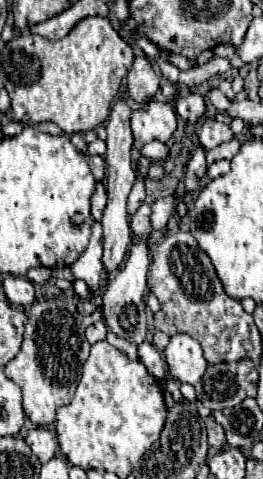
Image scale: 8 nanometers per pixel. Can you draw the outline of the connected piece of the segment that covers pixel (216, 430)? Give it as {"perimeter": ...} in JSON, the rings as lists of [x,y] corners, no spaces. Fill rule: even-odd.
{"perimeter":[[[207,417],[207,419],[205,419],[205,427],[207,427],[209,445],[211,445],[211,447],[215,447],[215,449],[223,449],[227,441],[225,441],[225,433],[223,433],[221,425],[217,425],[213,417]]]}

